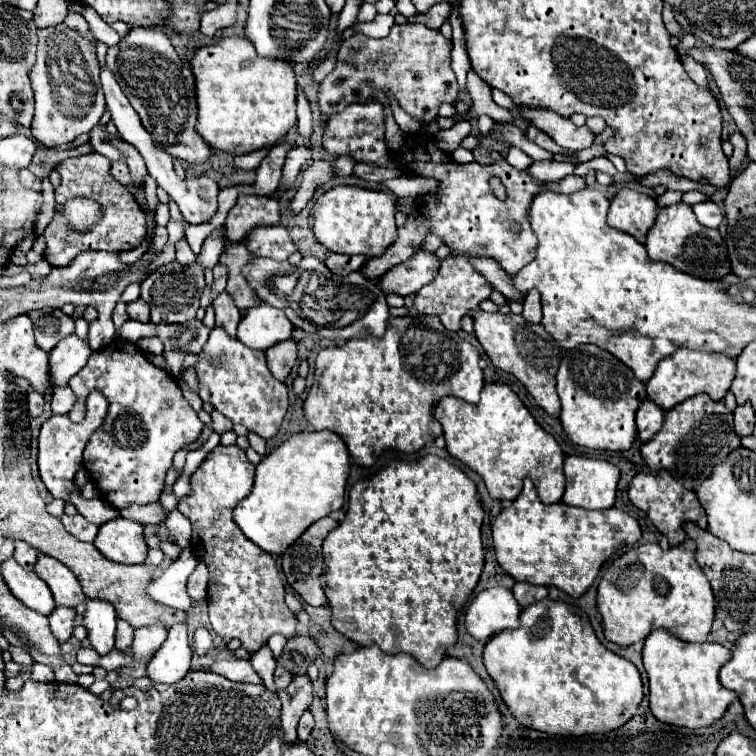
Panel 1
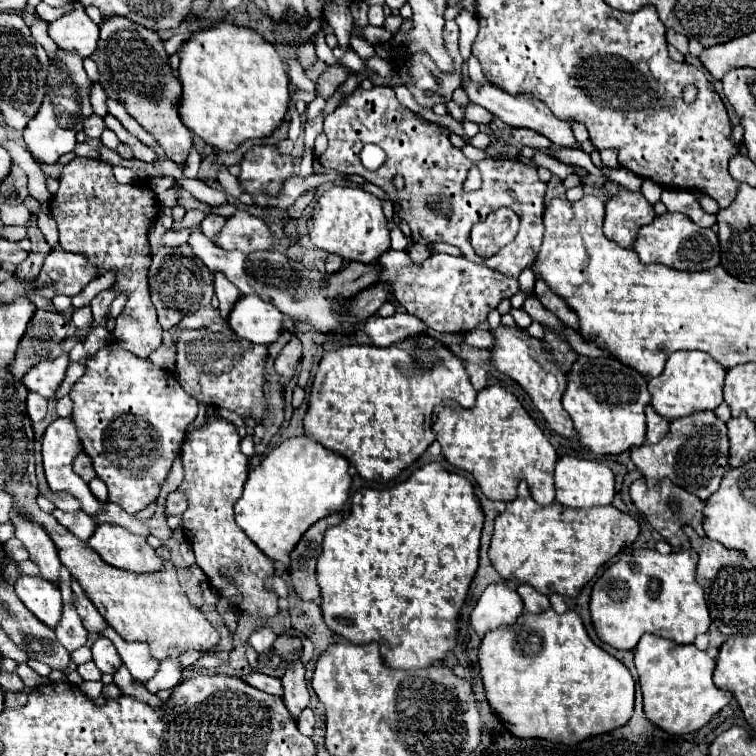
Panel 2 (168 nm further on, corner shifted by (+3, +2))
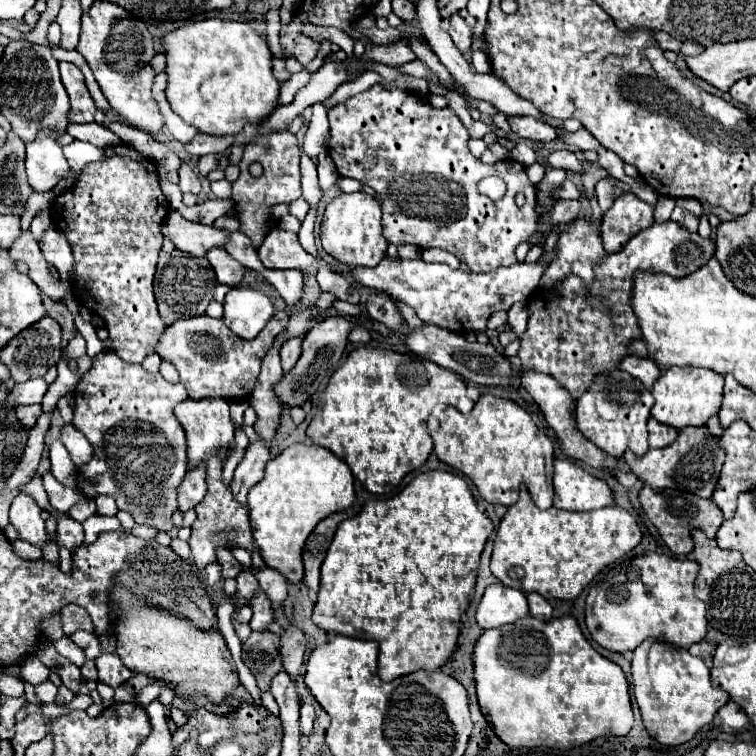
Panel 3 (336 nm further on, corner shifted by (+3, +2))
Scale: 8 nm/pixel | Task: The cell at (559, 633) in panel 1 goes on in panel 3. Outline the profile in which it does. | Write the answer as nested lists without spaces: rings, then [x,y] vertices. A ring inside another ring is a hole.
[[[528,615],[502,629],[486,629],[474,647],[474,679],[486,721],[512,747],[560,743],[560,749],[572,749],[596,737],[626,735],[634,725],[624,671],[586,641],[572,615],[550,621]]]

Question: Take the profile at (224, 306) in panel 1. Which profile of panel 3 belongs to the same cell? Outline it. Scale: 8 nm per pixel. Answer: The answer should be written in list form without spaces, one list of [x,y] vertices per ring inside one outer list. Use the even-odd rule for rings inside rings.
[[[214,247],[212,251],[208,251],[206,259],[208,259],[210,265],[214,267],[218,283],[228,285],[228,287],[238,287],[238,285],[242,283],[246,269],[244,269],[226,249]]]

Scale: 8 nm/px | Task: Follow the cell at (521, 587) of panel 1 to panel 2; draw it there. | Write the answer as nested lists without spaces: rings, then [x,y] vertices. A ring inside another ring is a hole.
[[[518,585],[518,595],[524,601],[524,609],[530,613],[542,613],[550,607],[550,601],[546,595],[538,593],[534,587],[530,585]]]

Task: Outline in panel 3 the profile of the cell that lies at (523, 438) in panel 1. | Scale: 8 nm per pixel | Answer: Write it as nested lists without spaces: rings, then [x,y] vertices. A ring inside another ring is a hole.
[[[482,395],[468,415],[462,415],[450,405],[436,405],[430,413],[428,427],[438,459],[468,475],[486,501],[510,507],[517,502],[520,483],[524,483],[540,509],[552,507],[552,441],[514,401]]]

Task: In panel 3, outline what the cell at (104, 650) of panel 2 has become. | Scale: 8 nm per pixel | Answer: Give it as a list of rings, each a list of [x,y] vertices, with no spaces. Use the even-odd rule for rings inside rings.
[[[106,651],[100,653],[96,657],[96,669],[98,669],[98,681],[110,687],[118,687],[120,683],[132,677],[132,671],[128,671],[128,667],[120,663],[120,657],[116,653],[106,653]]]

